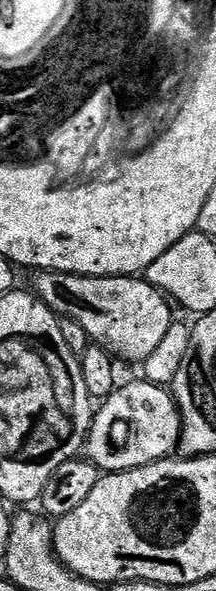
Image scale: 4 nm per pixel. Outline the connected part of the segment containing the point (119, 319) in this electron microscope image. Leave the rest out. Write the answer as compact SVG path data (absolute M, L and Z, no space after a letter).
M40 272L34 292L56 315L81 323L88 338L116 358L142 363L157 351L173 323L172 302L156 285L133 277L82 277L72 273Z

